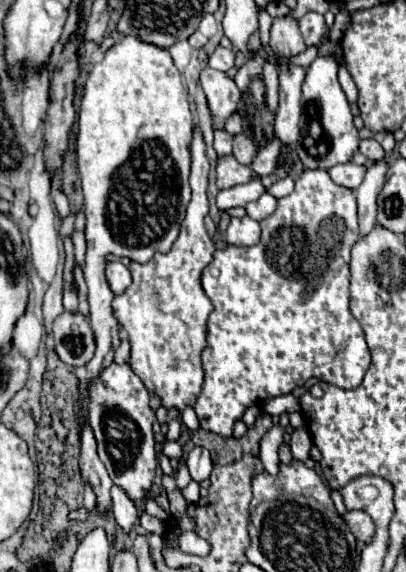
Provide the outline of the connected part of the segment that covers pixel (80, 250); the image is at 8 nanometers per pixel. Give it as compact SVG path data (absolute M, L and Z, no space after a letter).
M78 213L78 215L76 215L74 233L72 233L72 243L74 243L76 265L82 269L82 267L84 267L84 255L86 255L86 241L84 241L84 213Z

